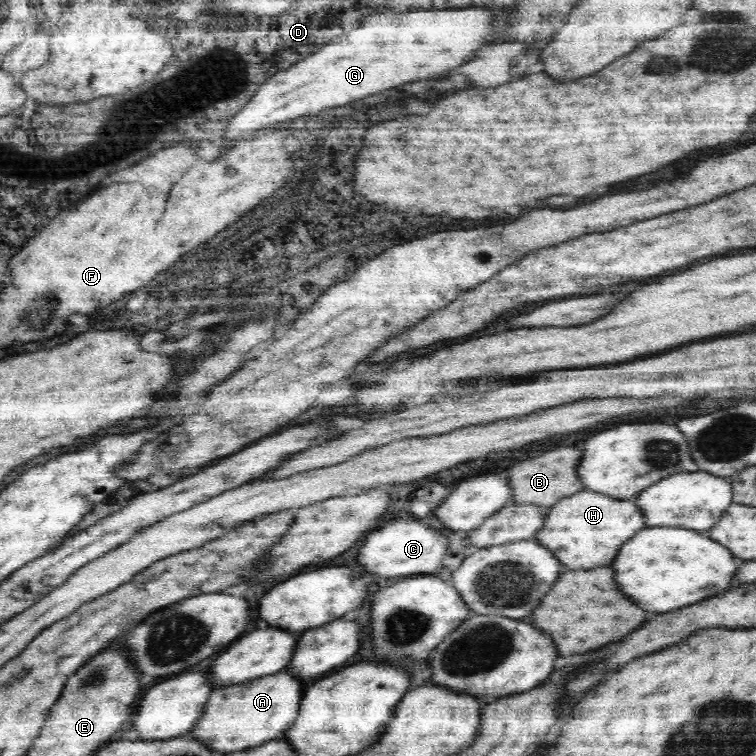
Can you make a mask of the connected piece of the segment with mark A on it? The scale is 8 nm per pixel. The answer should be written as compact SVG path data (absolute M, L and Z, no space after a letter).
M290 670L250 682L215 689L190 734L216 753L236 753L280 740L300 711L304 691L300 679Z

